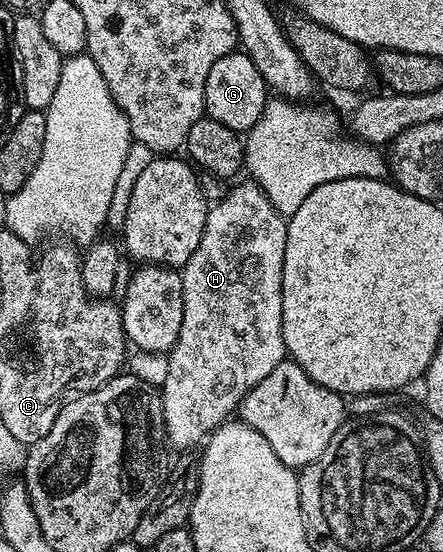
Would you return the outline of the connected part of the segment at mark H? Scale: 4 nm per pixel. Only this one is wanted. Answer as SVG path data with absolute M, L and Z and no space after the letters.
M234 183L225 193L224 199L210 207L207 214L207 222L203 230L203 238L199 246L195 246L195 254L180 269L181 281L183 282L183 326L179 326L179 338L175 342L173 351L168 353L169 365L165 368L165 381L159 384L159 395L163 406L163 418L165 419L165 434L170 445L177 448L196 449L210 434L217 431L222 424L230 419L229 416L238 411L241 400L254 386L275 366L279 366L281 360L286 359L287 353L283 342L283 258L285 257L285 243L287 242L286 217L280 216L271 206L267 194L256 183Z

